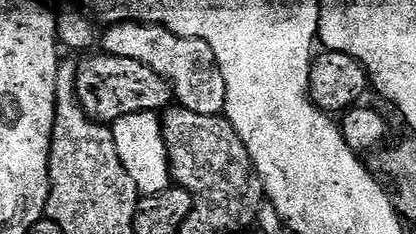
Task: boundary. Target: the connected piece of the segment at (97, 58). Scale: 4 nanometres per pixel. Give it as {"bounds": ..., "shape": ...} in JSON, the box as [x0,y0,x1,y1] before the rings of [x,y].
{"bounds":[77,53,174,124],"shape":[[[90,53],[77,62],[77,99],[92,122],[112,124],[132,114],[157,114],[174,105],[173,89],[159,72],[123,56]]]}

